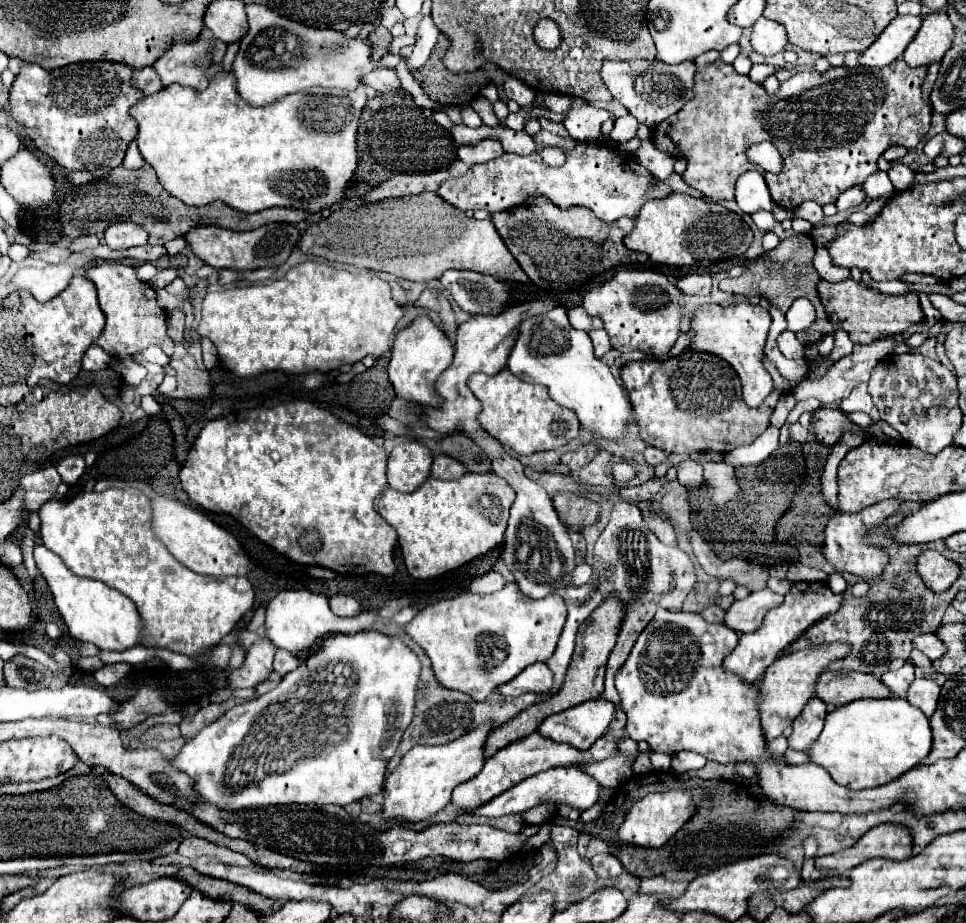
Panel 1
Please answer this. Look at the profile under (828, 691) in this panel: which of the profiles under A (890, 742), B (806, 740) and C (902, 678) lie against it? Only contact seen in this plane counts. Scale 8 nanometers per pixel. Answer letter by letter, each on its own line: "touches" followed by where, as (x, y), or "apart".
A: touches (864, 698)
B: touches (819, 699)
C: touches (885, 685)

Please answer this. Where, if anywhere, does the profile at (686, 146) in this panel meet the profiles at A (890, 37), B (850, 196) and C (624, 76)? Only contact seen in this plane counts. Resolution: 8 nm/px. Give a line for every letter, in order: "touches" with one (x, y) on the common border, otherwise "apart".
A: touches (880, 67)
B: touches (846, 190)
C: touches (682, 105)

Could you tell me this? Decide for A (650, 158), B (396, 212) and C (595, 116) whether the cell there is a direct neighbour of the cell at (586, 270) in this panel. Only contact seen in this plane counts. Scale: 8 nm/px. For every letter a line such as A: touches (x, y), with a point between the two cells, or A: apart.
A: apart
B: touches (509, 250)
C: apart

